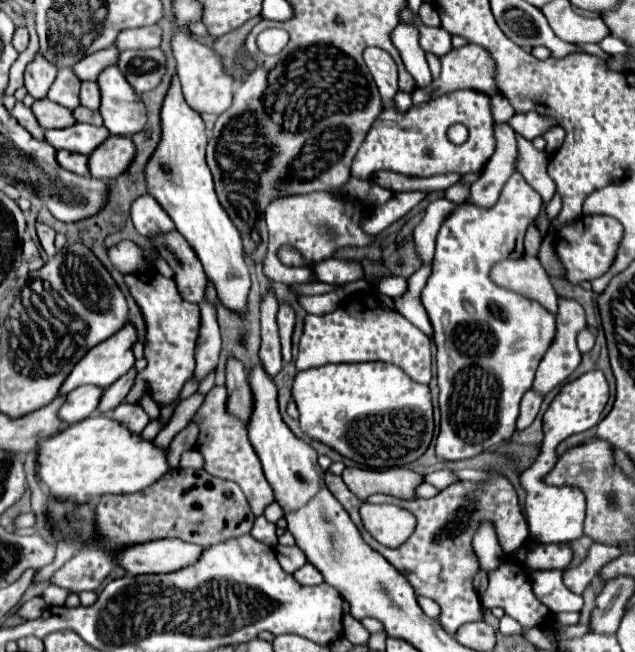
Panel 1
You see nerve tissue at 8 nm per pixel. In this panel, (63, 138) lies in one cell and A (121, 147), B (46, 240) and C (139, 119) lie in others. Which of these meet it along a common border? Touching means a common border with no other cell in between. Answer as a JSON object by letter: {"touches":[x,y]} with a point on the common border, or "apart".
{"A":{"touches":[99,144]},"B":"apart","C":{"touches":[107,129]}}

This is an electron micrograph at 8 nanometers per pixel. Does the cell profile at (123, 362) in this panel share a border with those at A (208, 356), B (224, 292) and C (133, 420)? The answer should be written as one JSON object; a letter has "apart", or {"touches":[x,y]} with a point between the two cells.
{"A":"apart","B":"apart","C":"apart"}

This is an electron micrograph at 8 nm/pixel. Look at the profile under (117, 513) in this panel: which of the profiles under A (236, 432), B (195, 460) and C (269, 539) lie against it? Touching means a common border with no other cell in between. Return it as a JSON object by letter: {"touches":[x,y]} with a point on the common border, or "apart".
{"A":{"touches":[237,486]},"B":{"touches":[191,468]},"C":{"touches":[253,524]}}

